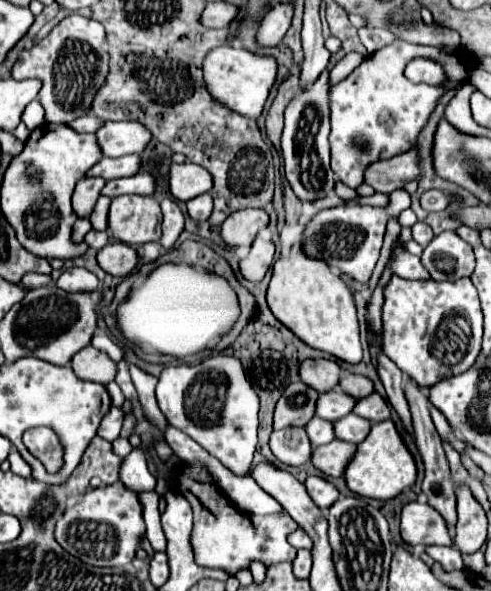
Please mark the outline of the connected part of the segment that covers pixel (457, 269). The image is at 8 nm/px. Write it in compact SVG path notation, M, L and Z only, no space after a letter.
M442 231L436 235L420 259L434 281L456 281L470 277L474 271L472 247L454 231Z

